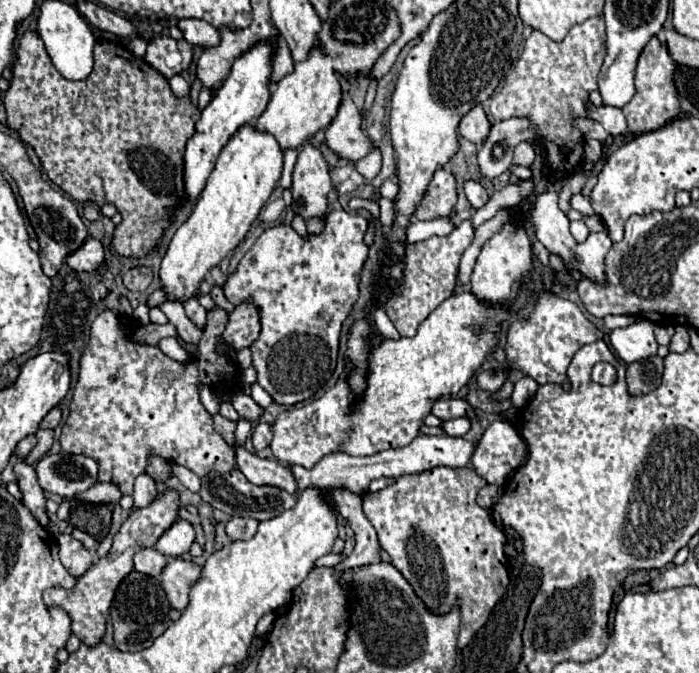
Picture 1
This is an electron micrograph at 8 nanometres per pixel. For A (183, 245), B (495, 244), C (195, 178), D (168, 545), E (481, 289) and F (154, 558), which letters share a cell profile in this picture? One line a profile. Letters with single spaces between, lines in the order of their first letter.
A
B E
C
D
F

